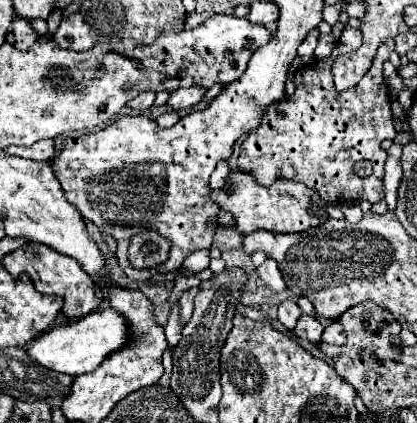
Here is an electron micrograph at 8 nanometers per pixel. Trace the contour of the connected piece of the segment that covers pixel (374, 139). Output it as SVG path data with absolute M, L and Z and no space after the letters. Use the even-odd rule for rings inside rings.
M385 39L377 49L367 75L347 91L337 91L331 77L331 63L343 53L343 43L341 49L337 45L331 57L301 67L295 74L293 95L287 101L273 103L263 115L261 125L241 143L237 159L239 169L251 173L263 187L273 185L279 179L301 181L315 189L327 203L363 199L369 203L383 201L383 167L387 153L381 149L381 141L395 139L397 135L383 79L383 61L389 59L393 47L393 39ZM359 159L369 159L373 163L373 173L369 177L357 177L353 173L353 165Z

